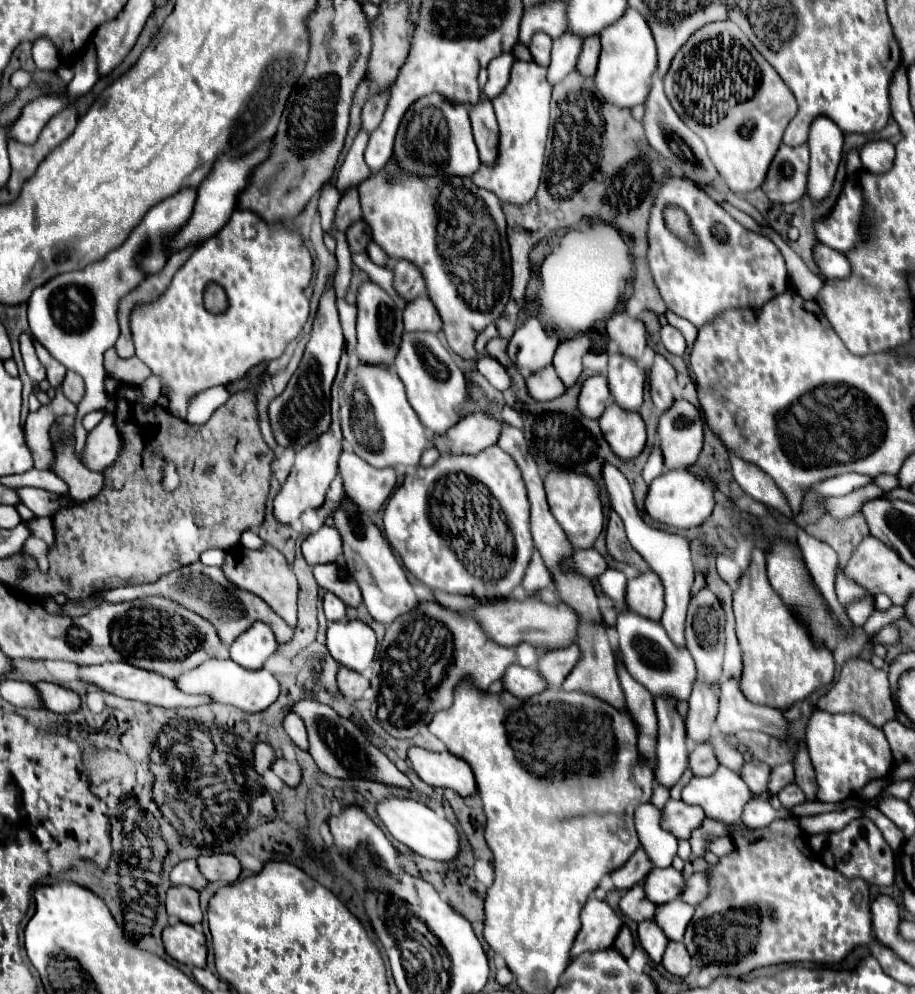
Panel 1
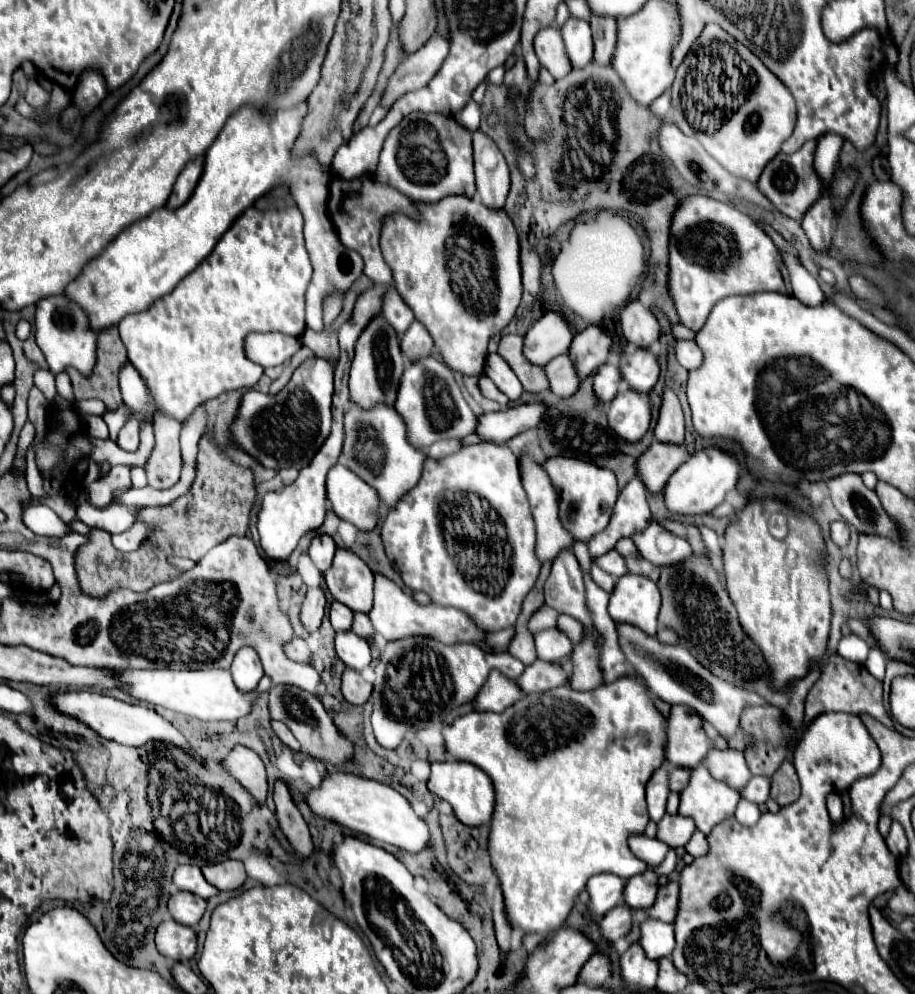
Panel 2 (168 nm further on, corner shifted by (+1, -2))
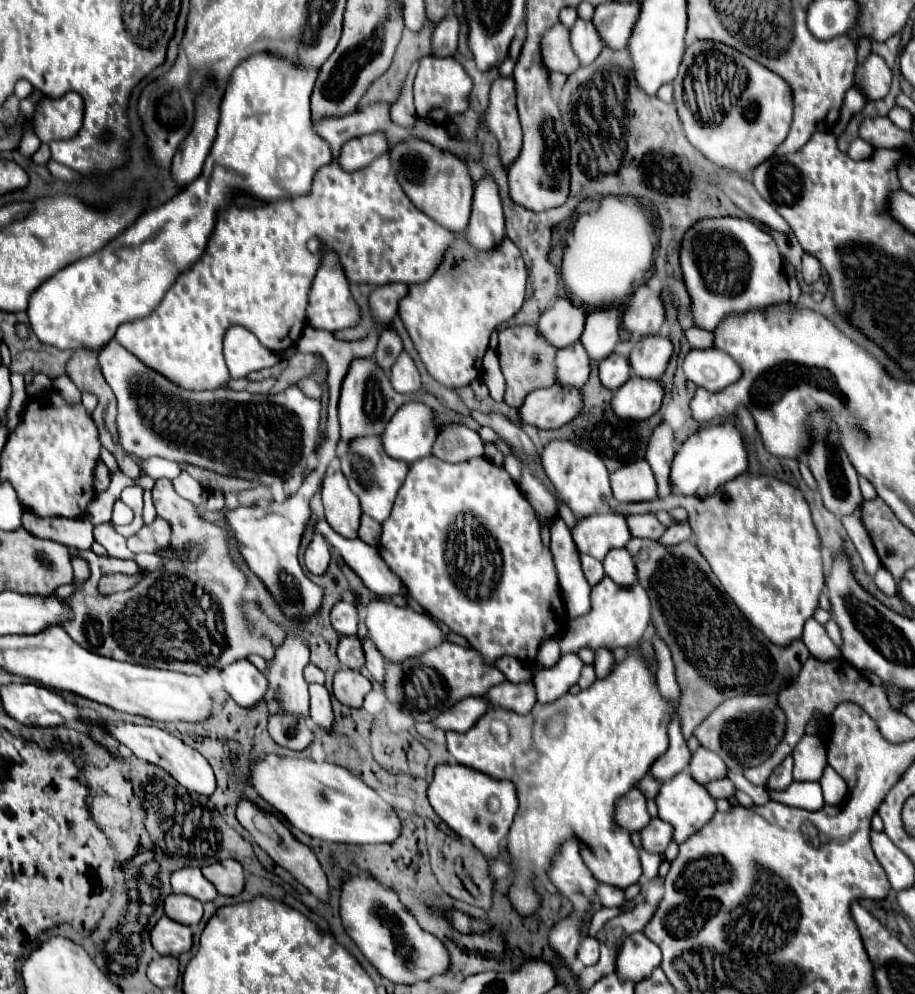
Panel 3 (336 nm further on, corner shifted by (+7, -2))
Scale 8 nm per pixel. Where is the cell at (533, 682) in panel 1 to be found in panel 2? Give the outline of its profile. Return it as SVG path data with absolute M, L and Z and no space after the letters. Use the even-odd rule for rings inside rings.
M492 670L486 686L476 694L472 700L474 712L504 712L508 706L512 706L516 700L520 700L524 694L514 686L512 680L502 676L498 670Z

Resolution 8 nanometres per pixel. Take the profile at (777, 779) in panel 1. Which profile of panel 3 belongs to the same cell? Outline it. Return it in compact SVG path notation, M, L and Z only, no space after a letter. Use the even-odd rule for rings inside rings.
M730 778L710 782L710 784L706 784L706 788L714 798L732 798L736 794L736 786L734 786L734 782Z

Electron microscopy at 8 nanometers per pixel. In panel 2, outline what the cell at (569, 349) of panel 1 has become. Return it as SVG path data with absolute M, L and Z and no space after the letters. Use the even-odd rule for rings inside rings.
M588 326L586 330L574 336L568 354L574 358L574 364L578 366L578 374L582 374L584 378L594 368L606 362L610 348L612 348L612 336L606 334L600 326Z

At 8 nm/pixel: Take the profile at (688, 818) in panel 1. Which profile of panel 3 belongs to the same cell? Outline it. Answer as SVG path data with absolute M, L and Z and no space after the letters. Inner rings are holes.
M652 818L652 822L642 830L642 848L664 854L666 846L672 840L672 826L662 822L660 818Z

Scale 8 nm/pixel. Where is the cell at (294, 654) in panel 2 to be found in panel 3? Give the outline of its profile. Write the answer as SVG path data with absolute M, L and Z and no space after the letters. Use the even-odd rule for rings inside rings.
M308 664L304 668L304 680L306 682L320 682L320 684L324 684L324 672L320 668L316 668L314 664Z

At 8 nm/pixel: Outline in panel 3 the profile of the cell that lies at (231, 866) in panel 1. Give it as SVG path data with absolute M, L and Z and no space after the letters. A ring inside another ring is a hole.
M224 860L204 866L202 874L216 886L218 894L238 896L244 888L244 872L236 860Z

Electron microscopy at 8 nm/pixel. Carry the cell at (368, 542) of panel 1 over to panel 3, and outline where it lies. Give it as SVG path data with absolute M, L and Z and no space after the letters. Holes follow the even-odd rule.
M386 598L368 602L366 626L368 626L368 634L370 634L370 640L374 642L374 646L382 652L382 656L386 660L392 660L392 662L404 662L406 658L418 656L418 654L430 650L432 646L440 646L440 642L446 640L446 634L440 630L440 626L436 624L436 620L432 616L428 616L424 612L416 612L410 606L400 608Z

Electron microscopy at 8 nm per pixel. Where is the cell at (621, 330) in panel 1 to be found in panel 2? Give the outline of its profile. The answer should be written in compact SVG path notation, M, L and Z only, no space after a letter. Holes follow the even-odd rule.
M632 300L624 306L620 314L620 324L626 340L640 348L648 348L652 342L660 338L658 318L640 300Z

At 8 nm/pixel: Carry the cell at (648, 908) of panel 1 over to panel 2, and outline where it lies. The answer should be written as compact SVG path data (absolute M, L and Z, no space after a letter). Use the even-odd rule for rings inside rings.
M618 906L614 910L610 910L602 920L600 920L600 936L606 944L614 944L618 938L626 936L630 932L632 926L632 918L630 918L630 906Z

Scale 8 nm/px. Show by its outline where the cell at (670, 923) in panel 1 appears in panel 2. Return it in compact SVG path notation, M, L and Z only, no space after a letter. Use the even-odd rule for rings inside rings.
M646 920L640 926L640 946L650 960L670 956L674 950L674 924Z

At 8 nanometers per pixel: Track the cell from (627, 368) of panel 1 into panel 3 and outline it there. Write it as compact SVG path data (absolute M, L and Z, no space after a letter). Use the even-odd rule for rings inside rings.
M646 336L630 352L628 362L638 378L658 380L672 356L672 342L664 336Z

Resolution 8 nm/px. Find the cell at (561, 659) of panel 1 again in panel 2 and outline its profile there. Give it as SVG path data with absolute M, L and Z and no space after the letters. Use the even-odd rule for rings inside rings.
M536 660L534 664L526 666L522 676L516 680L516 686L524 694L532 694L532 692L542 694L546 690L552 690L552 688L566 684L566 678L568 678L568 674L562 666L554 666L550 662Z

